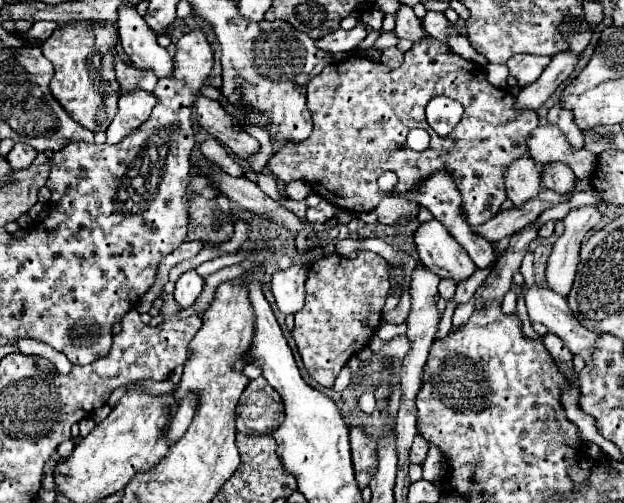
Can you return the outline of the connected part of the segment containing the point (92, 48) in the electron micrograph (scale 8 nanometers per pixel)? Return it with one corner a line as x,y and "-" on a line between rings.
72,22
64,24
40,46
44,56
54,64
50,90
54,98
70,112
70,116
92,132
106,130
118,112
120,84
114,74
114,46
118,44
118,28
114,22

